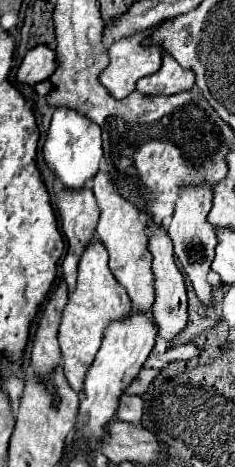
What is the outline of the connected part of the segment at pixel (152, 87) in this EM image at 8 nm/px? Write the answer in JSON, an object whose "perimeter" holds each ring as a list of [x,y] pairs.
{"perimeter":[[[165,52],[163,56],[163,66],[159,72],[145,76],[137,82],[137,90],[143,94],[175,94],[175,92],[183,92],[183,90],[191,90],[195,84],[193,72],[181,68],[181,64],[177,64],[177,60],[173,58],[173,54]]]}

